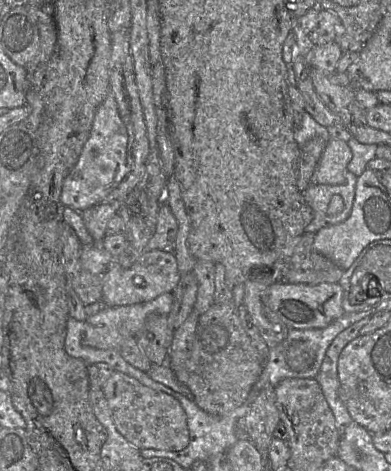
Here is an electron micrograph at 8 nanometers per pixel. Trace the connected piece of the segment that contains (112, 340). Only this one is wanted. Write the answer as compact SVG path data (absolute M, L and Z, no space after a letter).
M164 293L151 301L135 305L118 307L103 306L95 314L87 317L81 343L84 346L97 349L118 350L123 340L137 335L149 315L168 315L172 304L172 293Z

